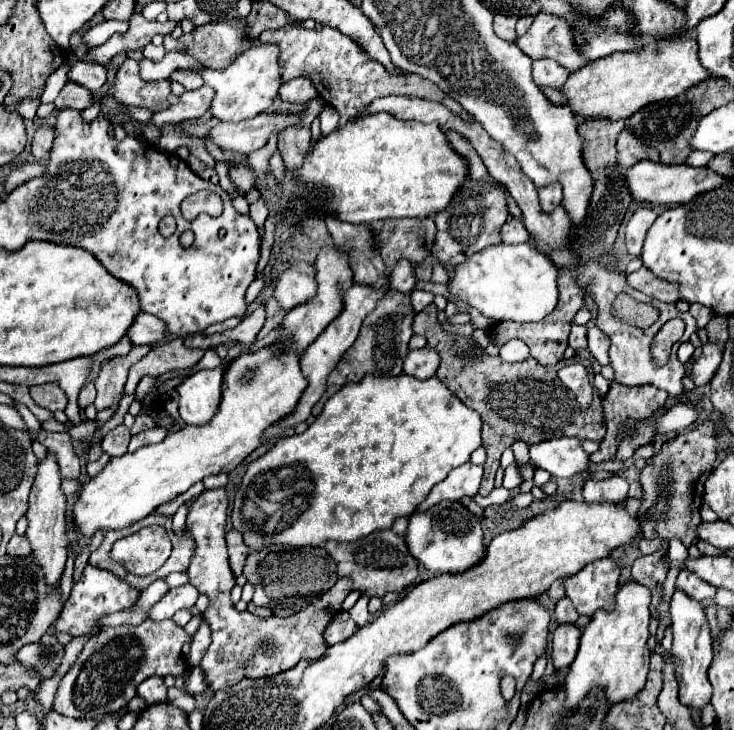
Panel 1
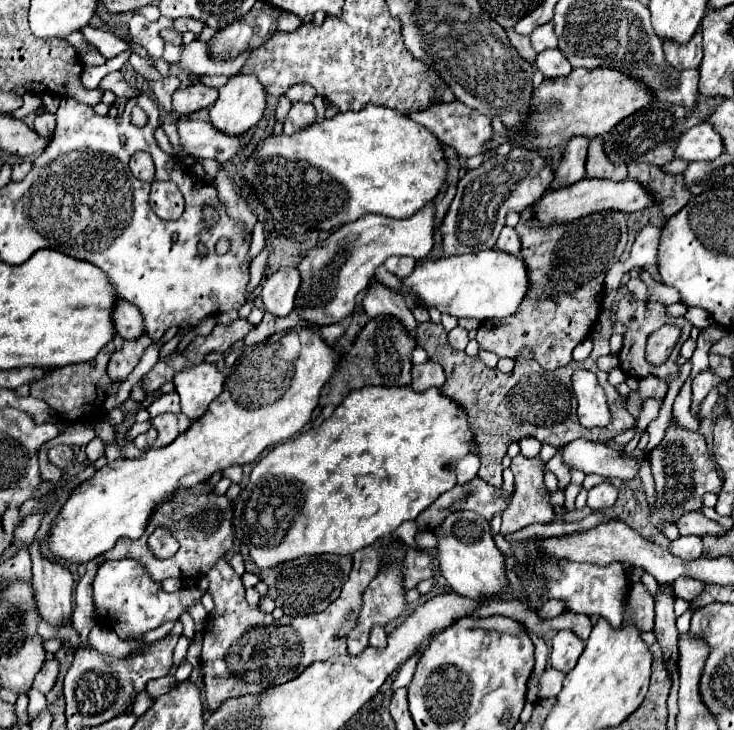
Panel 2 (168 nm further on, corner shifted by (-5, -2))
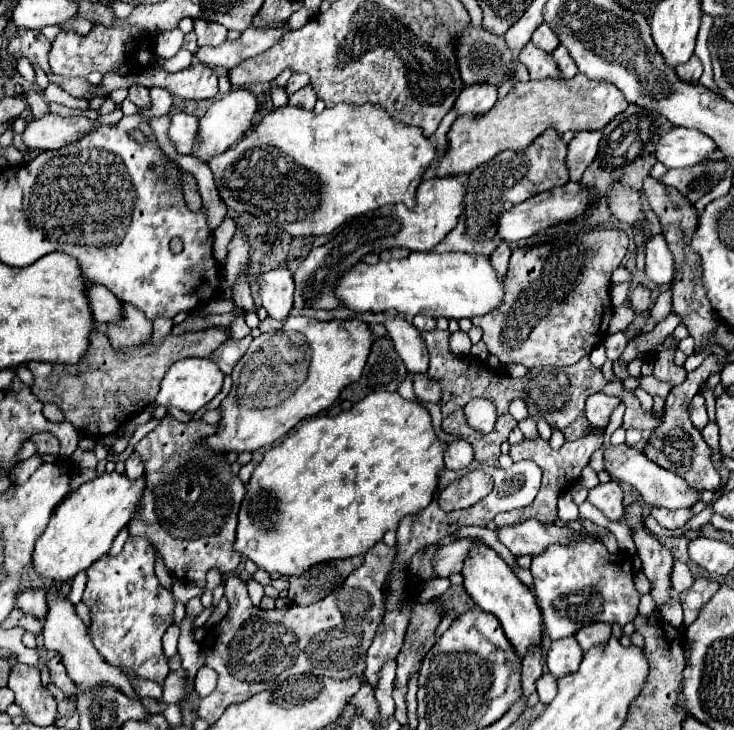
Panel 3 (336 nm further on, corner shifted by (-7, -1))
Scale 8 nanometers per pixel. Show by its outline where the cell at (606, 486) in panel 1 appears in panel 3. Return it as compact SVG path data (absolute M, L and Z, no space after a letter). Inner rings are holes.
M617 481L599 483L597 487L589 489L587 501L595 505L609 521L619 521L625 515L623 509L623 489Z

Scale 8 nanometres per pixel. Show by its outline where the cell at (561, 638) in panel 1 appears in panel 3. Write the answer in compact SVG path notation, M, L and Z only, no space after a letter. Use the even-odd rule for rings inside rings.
M563 637L559 641L551 643L551 649L547 653L547 667L553 677L563 677L569 673L575 673L579 669L583 651L575 637Z

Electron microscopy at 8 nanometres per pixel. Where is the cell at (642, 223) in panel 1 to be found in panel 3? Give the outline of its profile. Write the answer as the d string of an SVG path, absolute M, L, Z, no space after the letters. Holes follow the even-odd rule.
M655 235L645 249L645 275L657 285L671 285L675 275L673 255L667 249L663 235Z

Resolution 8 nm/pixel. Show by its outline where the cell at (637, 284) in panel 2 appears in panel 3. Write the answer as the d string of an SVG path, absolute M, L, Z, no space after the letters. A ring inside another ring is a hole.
M629 283L611 285L611 291L609 291L609 295L611 295L613 307L619 307L619 305L621 305L621 303L627 299L627 295L629 295Z

